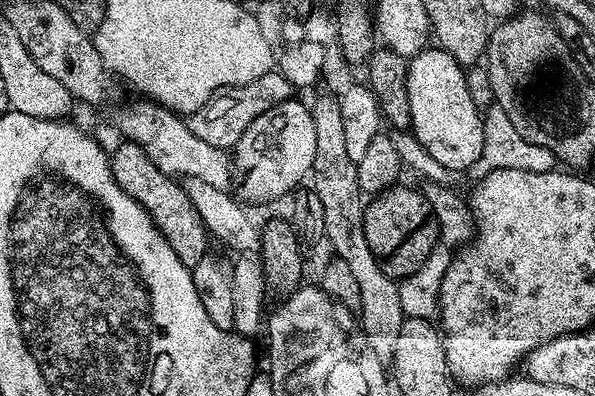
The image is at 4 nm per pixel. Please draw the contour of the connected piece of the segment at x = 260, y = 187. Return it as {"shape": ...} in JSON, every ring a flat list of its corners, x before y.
{"shape":[[293,98,266,110,266,114,254,118,254,122,246,126,246,134,242,134,234,149,234,168,239,179,240,176,244,179,245,186,258,199,268,200,271,196,282,196,299,189,303,180,305,183,312,172,315,145,311,107,299,98]]}

